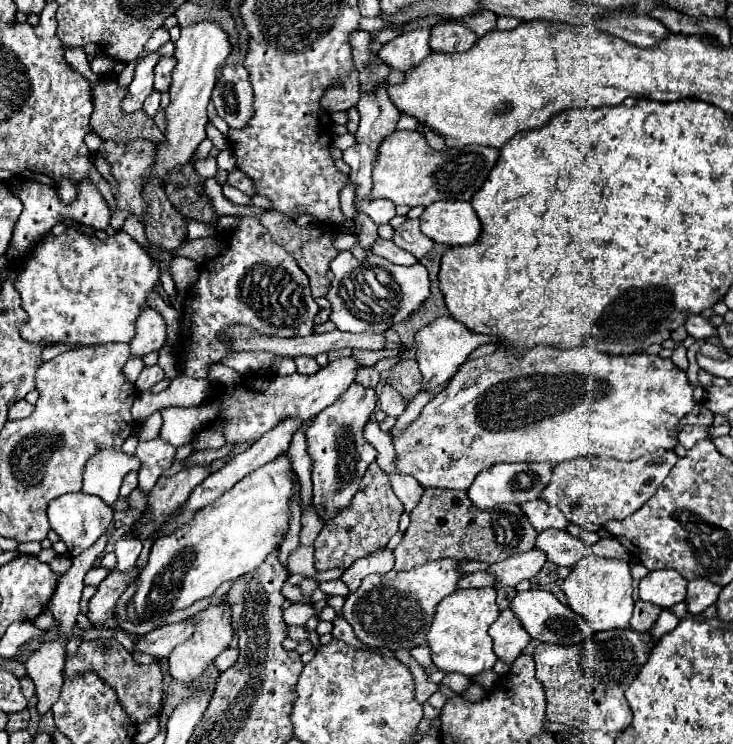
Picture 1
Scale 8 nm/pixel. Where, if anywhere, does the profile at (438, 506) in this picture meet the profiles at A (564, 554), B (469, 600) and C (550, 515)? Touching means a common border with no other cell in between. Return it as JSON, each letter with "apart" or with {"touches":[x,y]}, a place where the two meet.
{"A":{"touches":[535,539]},"B":"apart","C":{"touches":[527,519]}}

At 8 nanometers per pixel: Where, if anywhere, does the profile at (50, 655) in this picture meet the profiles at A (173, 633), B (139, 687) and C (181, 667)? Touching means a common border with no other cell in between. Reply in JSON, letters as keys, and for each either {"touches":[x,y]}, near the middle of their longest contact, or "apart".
{"A":"apart","B":{"touches":[62,671]},"C":"apart"}

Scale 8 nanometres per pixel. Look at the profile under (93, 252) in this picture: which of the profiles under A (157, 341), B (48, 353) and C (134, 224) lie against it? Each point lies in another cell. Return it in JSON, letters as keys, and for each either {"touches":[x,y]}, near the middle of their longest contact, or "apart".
{"A":{"touches":[135,324]},"B":{"touches":[61,344]},"C":{"touches":[134,239]}}

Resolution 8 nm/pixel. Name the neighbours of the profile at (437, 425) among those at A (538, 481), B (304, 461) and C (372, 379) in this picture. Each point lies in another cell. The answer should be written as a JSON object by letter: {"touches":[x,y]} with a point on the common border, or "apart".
{"A":{"touches":[507,463]},"B":"apart","C":"apart"}

